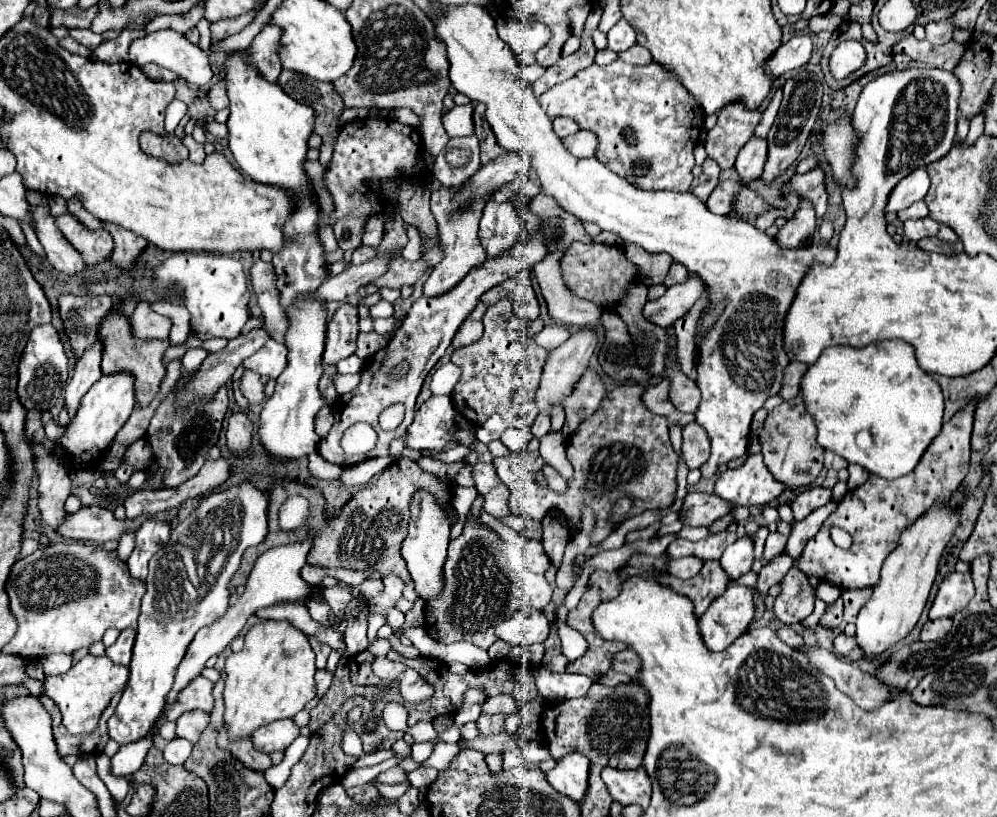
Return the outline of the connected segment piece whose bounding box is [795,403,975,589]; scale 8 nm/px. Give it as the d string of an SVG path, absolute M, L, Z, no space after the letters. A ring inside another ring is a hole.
M971 403L965 411L953 415L953 419L943 425L941 435L933 439L929 451L925 451L925 455L921 457L921 463L917 463L917 467L909 475L895 481L885 481L877 475L869 475L869 479L861 487L849 489L839 501L839 507L827 517L821 531L813 539L809 539L801 557L797 557L797 569L817 579L835 583L841 589L875 587L879 583L879 571L885 557L889 555L889 551L893 551L893 547L897 547L899 533L909 523L913 523L917 515L923 515L937 499L949 499L965 479L971 455L973 411L975 403ZM831 525L845 529L853 537L853 545L849 549L839 549L831 541ZM877 539L885 541L877 545Z

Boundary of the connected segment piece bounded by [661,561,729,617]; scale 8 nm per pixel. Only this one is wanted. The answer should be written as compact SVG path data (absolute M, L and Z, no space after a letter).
M705 561L697 577L681 581L673 575L667 575L667 577L661 577L661 583L671 585L675 591L687 595L695 603L695 611L699 617L707 611L709 603L727 589L729 575L721 569L719 561Z

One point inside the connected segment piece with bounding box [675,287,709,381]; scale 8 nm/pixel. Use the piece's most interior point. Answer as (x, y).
(685, 327)

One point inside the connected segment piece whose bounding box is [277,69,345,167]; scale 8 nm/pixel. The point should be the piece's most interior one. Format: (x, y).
(328, 106)

